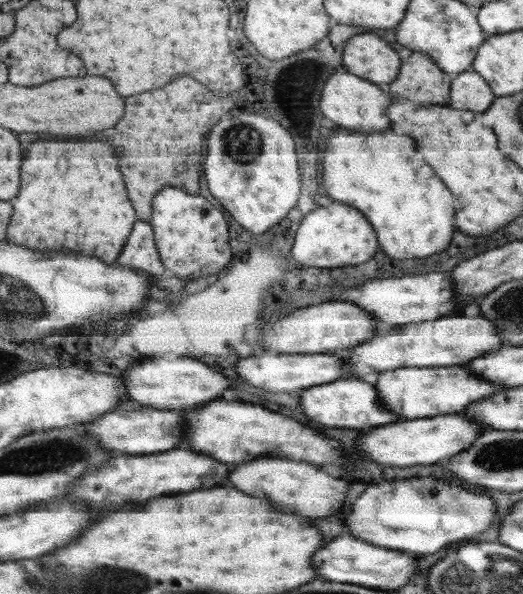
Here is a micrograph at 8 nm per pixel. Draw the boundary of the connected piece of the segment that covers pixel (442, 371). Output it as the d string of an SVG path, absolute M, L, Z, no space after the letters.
M455 366L455 368L435 367L403 367L393 370L378 372L378 392L383 392L383 400L388 409L405 416L407 420L413 418L427 418L427 416L441 416L453 413L462 413L470 404L479 402L484 398L490 398L501 390L494 382L479 380L473 372Z

